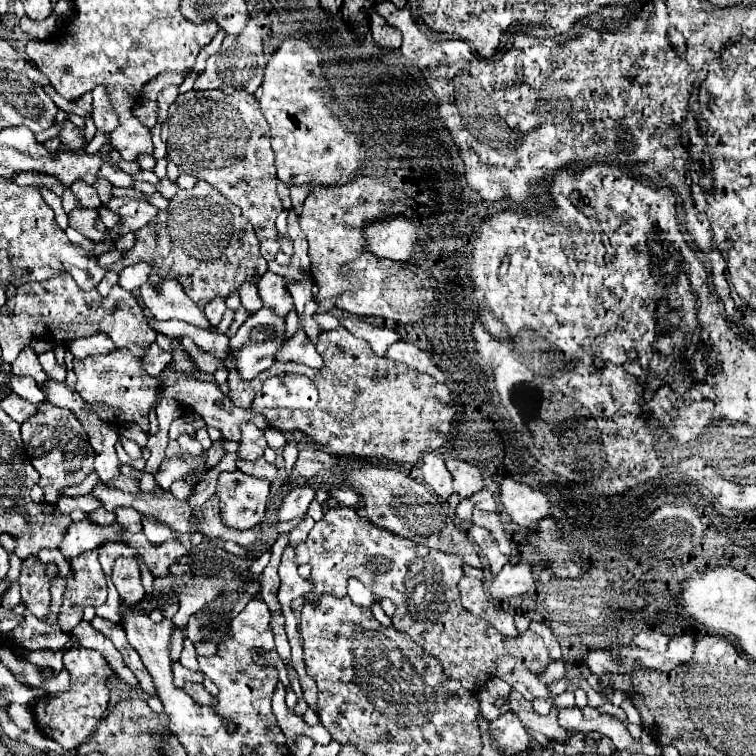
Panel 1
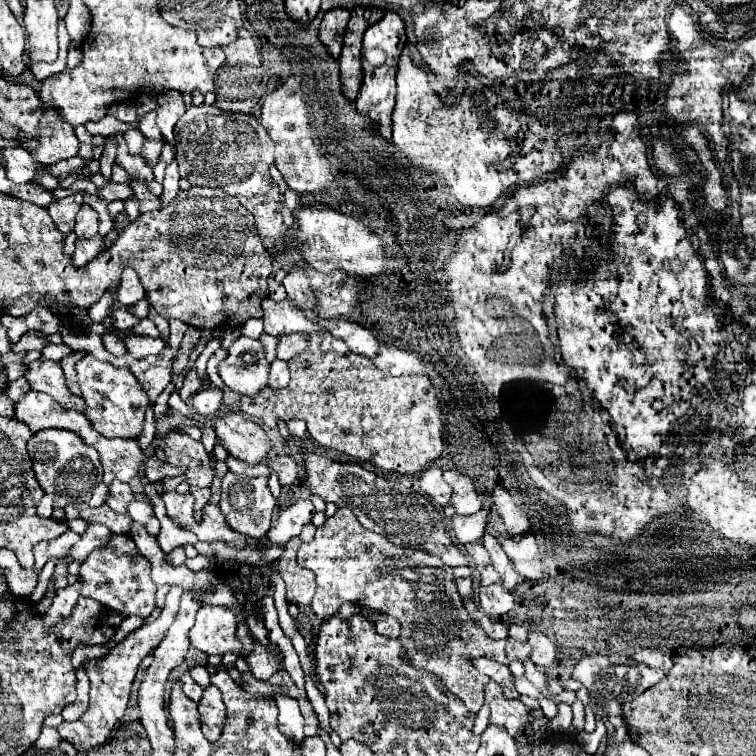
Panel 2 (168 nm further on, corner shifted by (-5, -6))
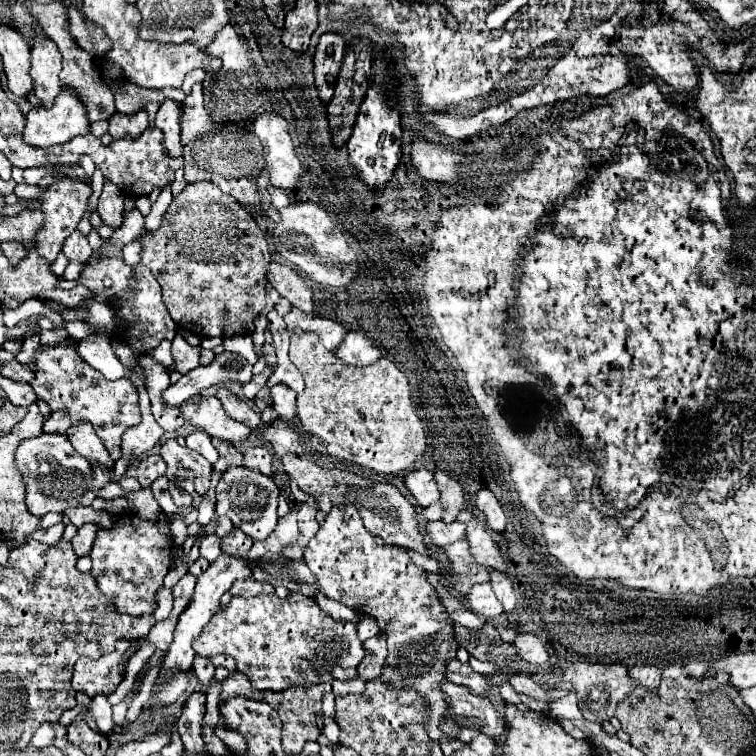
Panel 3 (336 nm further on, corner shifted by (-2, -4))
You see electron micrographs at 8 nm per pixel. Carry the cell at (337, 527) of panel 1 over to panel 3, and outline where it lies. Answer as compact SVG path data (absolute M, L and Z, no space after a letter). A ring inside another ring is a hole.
M337 505L331 509L317 535L305 547L305 565L315 575L323 595L377 619L389 647L381 673L383 681L397 687L411 685L427 697L431 703L431 717L427 719L429 737L435 741L447 737L439 729L449 713L441 683L445 681L445 663L455 657L459 641L451 617L443 609L435 587L427 581L427 571L409 559L407 549L387 545L371 535L353 505Z

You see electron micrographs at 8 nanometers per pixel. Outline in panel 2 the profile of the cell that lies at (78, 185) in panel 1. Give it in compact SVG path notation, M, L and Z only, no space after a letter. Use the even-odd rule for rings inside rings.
M84 205L78 215L76 215L76 225L74 225L74 233L78 239L90 239L98 233L98 213Z

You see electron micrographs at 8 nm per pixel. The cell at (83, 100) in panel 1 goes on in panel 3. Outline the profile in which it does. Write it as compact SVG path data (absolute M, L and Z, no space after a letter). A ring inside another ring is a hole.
M137 111L133 115L123 115L116 112L111 119L108 132L116 139L121 139L125 135L137 137L137 133L143 133L143 129L147 129L147 111Z

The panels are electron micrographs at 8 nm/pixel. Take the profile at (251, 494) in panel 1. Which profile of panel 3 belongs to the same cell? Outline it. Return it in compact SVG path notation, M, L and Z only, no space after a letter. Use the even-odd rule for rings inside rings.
M229 467L217 485L217 515L225 515L251 539L265 539L277 525L279 487L271 477L247 467Z

